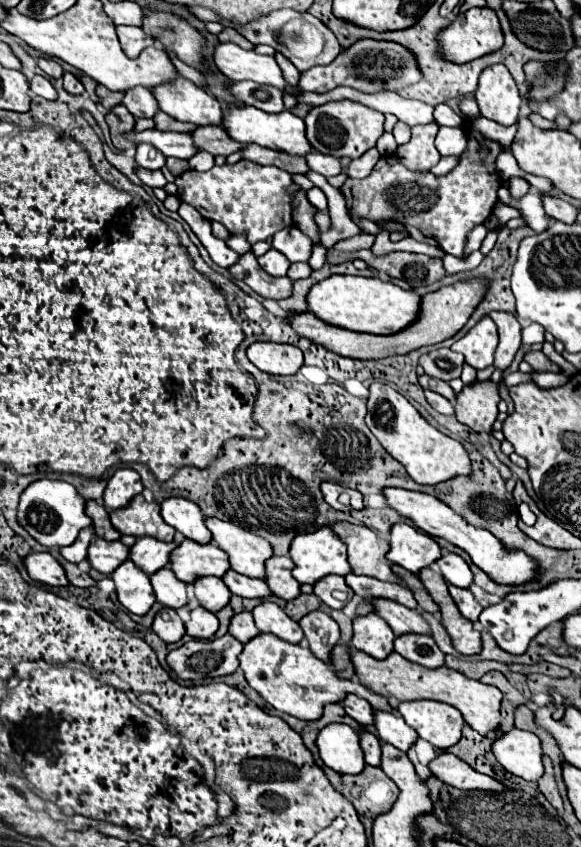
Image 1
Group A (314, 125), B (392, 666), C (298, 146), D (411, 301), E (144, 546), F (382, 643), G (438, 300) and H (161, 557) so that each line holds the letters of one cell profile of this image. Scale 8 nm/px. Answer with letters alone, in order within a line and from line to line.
A
B
C
D
E H
F
G

